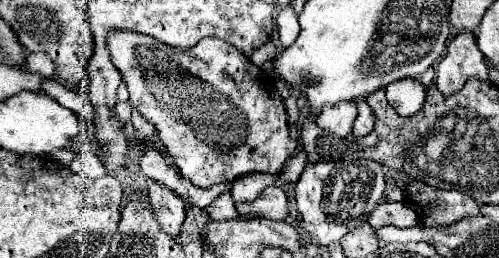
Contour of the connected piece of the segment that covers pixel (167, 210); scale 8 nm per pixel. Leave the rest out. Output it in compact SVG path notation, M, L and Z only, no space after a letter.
M148 181L148 201L150 201L162 229L168 231L172 237L176 237L180 233L182 221L186 217L184 199L174 195L174 191L168 191L168 187L164 187L156 181Z

